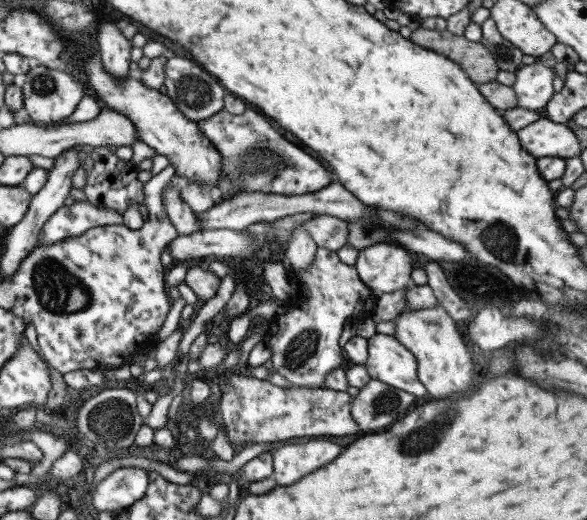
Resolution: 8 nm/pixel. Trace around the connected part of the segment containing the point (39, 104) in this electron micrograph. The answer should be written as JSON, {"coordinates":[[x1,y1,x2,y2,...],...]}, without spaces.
{"coordinates":[[44,64,29,69,23,87,23,108,30,116,31,123,52,123,64,122,76,111,76,107,84,97,83,86,67,72,54,70]]}

